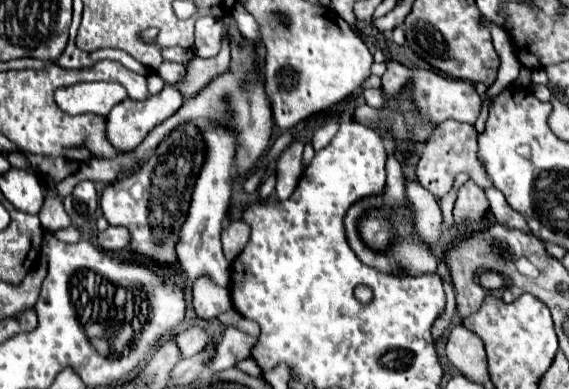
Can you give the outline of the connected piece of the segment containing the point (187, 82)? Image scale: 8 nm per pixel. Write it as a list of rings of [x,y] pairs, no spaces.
[[[224,38],[222,50],[216,58],[208,58],[208,60],[192,58],[192,60],[188,60],[186,76],[180,82],[176,82],[174,86],[180,90],[182,96],[190,98],[190,96],[198,94],[198,90],[204,88],[210,80],[224,74],[224,70],[228,70],[228,64],[230,64],[230,48],[228,48],[228,42]]]

